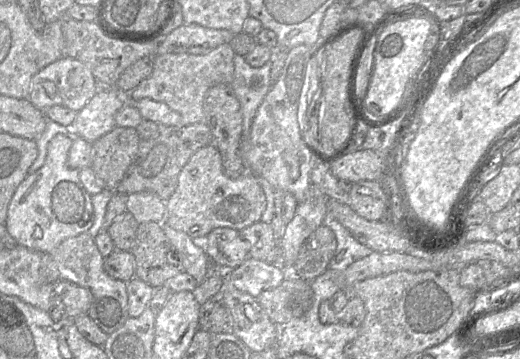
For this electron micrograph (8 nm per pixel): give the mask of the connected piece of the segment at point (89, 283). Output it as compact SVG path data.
M88 233L64 240L51 252L60 274L60 279L88 288L92 293L92 302L87 315L106 334L120 328L128 316L127 282L109 276L103 267L104 258L100 254L94 238Z

